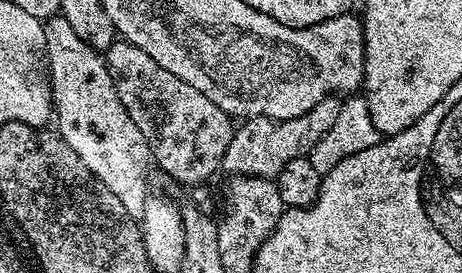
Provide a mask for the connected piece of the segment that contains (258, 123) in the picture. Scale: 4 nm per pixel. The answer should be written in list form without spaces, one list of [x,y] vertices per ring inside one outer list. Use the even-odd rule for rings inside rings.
[[[333,96],[331,98],[323,98],[321,102],[314,104],[314,108],[310,108],[310,112],[306,112],[294,120],[276,122],[273,118],[250,118],[241,121],[233,129],[232,139],[224,153],[224,161],[222,163],[223,173],[228,173],[228,176],[275,179],[290,160],[312,153],[314,144],[318,144],[318,140],[322,140],[322,136],[326,136],[326,132],[330,132],[331,126],[334,125],[334,119],[337,118],[340,111],[340,104],[341,99]]]

